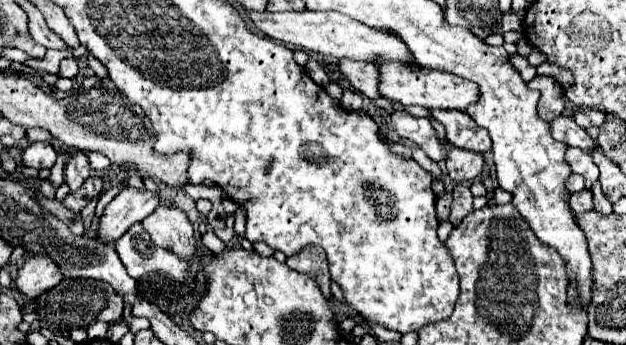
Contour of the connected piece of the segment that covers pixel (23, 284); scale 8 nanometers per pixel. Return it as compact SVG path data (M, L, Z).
M31 256L27 258L25 266L19 270L17 276L17 288L29 296L37 298L45 290L57 286L63 280L61 270L57 270L57 262L43 256Z

